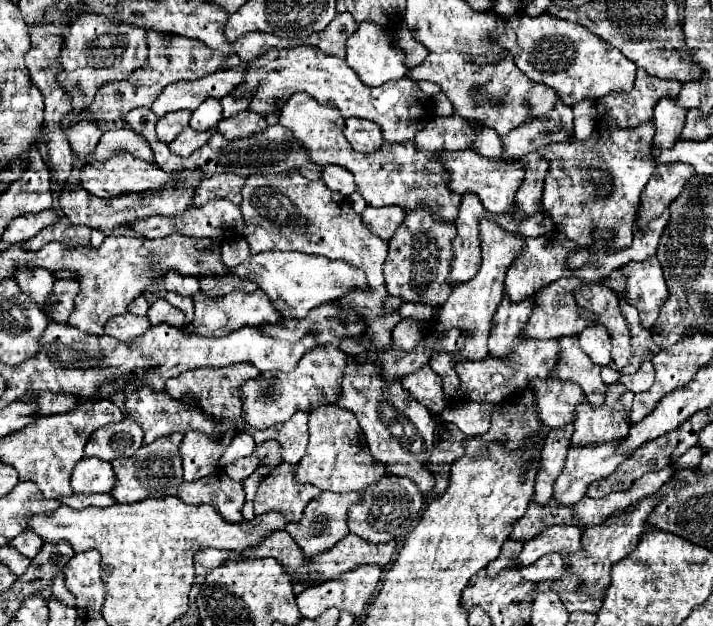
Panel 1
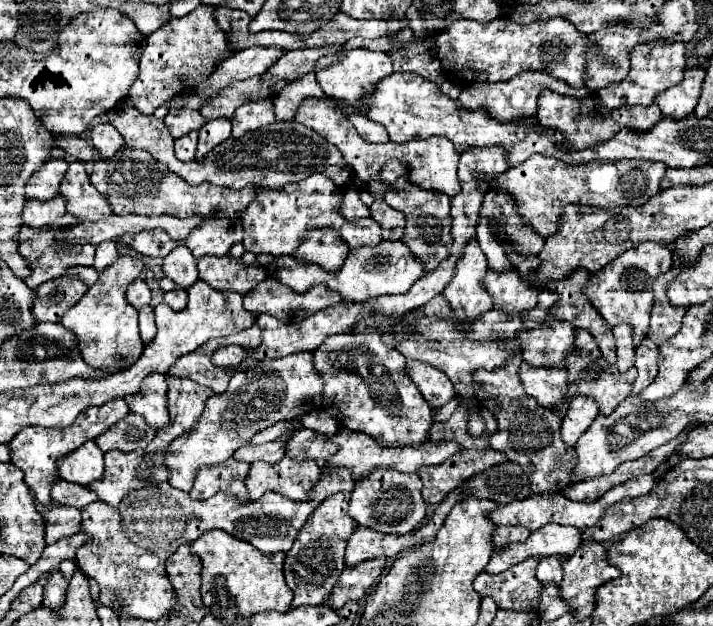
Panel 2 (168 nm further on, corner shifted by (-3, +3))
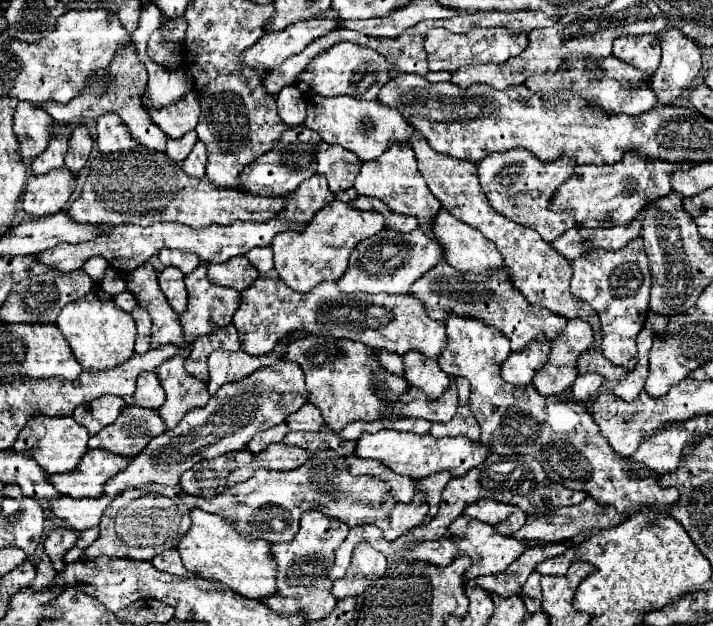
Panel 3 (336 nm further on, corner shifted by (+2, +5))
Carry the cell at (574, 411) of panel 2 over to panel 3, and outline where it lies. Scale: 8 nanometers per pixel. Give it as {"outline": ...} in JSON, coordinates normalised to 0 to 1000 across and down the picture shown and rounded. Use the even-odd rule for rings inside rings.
{"outline":[[[837,597],[809,601],[809,607],[801,617],[806,639],[832,639],[837,633],[837,623],[843,620],[843,610],[846,604],[840,604]]]}

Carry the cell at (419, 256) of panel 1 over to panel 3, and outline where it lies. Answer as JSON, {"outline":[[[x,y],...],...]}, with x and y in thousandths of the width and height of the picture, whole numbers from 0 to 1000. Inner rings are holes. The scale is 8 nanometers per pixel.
{"outline":[[[554,230],[543,243],[537,243],[532,252],[526,252],[520,259],[512,259],[506,265],[501,284],[498,284],[498,304],[501,304],[501,310],[526,313],[526,316],[537,319],[546,329],[546,335],[560,335],[560,342],[582,345],[588,351],[588,361],[593,364],[593,371],[602,380],[610,380],[607,351],[613,348],[613,342],[619,335],[619,326],[604,310],[596,284],[585,272],[585,256],[582,256],[582,246],[579,246],[576,233]]]}

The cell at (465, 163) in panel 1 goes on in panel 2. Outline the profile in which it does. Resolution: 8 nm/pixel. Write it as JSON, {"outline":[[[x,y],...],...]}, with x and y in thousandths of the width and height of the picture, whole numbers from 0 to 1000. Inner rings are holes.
{"outline":[[[743,249],[735,262],[712,268],[693,288],[690,300],[712,304],[721,313],[729,345],[738,358],[749,364],[757,377],[774,377],[783,367],[785,335],[794,326],[816,326],[833,332],[861,332],[861,329],[898,329],[906,326],[920,307],[926,307],[926,291],[931,284],[934,262],[914,262],[914,256],[867,256],[867,259],[825,259],[825,262],[791,262],[788,256],[769,249]]]}

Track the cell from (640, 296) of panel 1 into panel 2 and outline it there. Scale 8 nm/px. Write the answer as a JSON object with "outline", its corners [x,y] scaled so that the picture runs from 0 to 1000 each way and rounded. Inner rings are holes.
{"outline":[[[900,387],[892,396],[878,399],[870,406],[861,419],[847,425],[842,435],[827,438],[825,450],[819,454],[816,466],[825,473],[827,486],[842,498],[842,505],[856,518],[886,518],[889,524],[889,556],[906,540],[909,534],[909,511],[914,495],[914,454],[923,438],[942,428],[942,409],[940,396],[920,387]]]}

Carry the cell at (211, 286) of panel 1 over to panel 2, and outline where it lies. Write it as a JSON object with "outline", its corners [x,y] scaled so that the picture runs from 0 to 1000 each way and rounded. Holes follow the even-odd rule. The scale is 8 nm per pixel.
{"outline":[[[286,409],[278,415],[281,447],[292,450],[303,463],[331,463],[337,470],[351,466],[353,457],[373,444],[373,428],[365,422],[342,422],[323,409]]]}

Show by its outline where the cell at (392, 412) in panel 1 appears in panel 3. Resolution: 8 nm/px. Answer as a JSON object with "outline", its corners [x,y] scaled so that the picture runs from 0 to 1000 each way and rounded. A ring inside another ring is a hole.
{"outline":[[[459,537],[419,540],[419,546],[408,546],[408,559],[403,559],[403,575],[422,585],[431,607],[433,642],[450,655],[456,674],[470,690],[501,671],[526,674],[554,668],[551,649],[574,620],[565,601],[543,594],[532,581],[532,572],[520,562],[520,556],[498,543]]]}

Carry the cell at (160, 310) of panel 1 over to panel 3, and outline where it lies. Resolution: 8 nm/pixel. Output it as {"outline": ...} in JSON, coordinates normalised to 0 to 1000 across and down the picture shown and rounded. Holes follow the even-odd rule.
{"outline":[[[229,428],[223,435],[223,457],[231,470],[231,476],[237,479],[237,489],[254,502],[262,489],[262,463],[259,463],[259,454],[257,454],[257,438],[254,431],[245,431],[245,428]]]}

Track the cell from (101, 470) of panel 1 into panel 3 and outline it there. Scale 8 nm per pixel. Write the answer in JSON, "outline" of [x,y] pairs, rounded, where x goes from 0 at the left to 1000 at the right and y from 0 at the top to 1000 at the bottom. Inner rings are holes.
{"outline":[[[55,665],[55,668],[46,668],[43,674],[38,674],[38,681],[32,684],[32,693],[27,693],[27,700],[21,703],[18,719],[21,722],[46,719],[46,735],[52,735],[52,741],[60,751],[66,751],[69,757],[88,757],[88,754],[100,754],[111,744],[114,732],[125,719],[122,703],[125,703],[122,684],[111,681],[100,665],[94,665],[94,668]]]}

